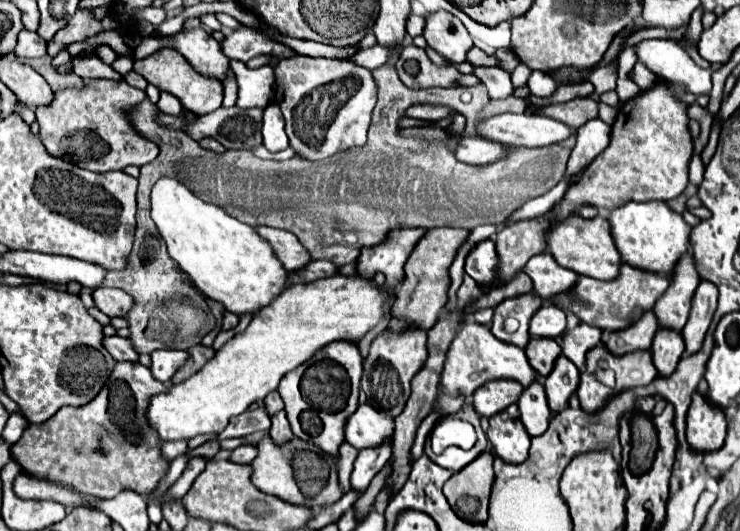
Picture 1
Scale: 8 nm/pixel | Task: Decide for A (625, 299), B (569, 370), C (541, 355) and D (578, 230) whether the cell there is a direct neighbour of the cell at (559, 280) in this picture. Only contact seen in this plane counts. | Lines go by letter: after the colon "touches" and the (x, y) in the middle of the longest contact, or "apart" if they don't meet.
A: touches (568, 292)
B: apart
C: apart
D: touches (562, 265)

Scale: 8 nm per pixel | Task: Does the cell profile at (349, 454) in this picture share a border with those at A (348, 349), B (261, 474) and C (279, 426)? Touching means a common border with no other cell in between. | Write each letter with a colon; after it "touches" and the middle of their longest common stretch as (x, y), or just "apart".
A: touches (338, 449)
B: touches (338, 477)
C: apart

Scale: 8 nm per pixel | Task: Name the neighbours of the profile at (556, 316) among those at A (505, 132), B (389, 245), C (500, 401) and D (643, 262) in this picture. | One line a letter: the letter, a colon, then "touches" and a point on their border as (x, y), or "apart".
A: apart
B: apart
C: apart
D: apart

